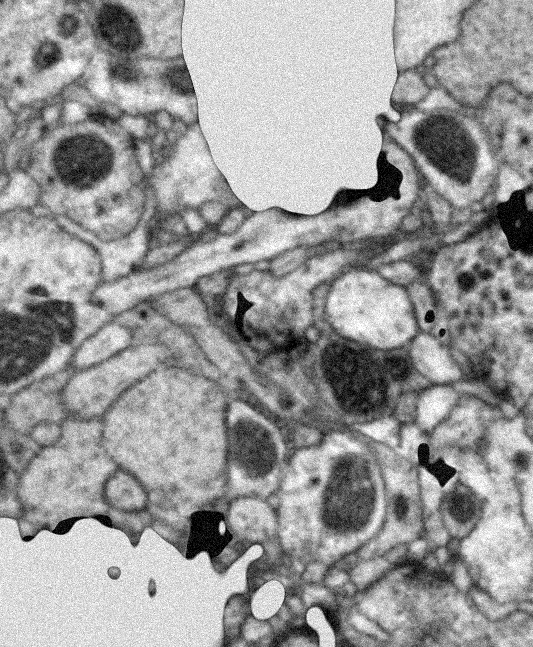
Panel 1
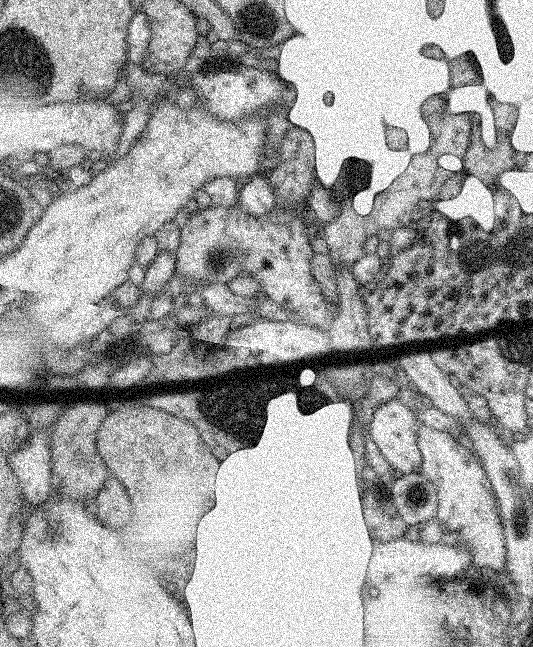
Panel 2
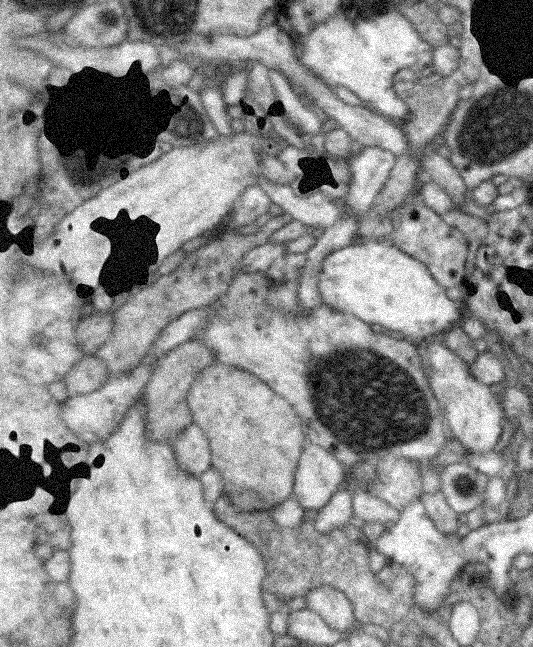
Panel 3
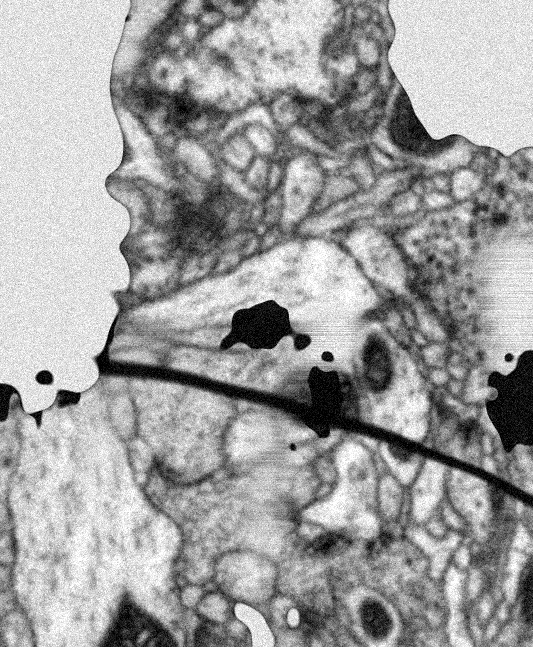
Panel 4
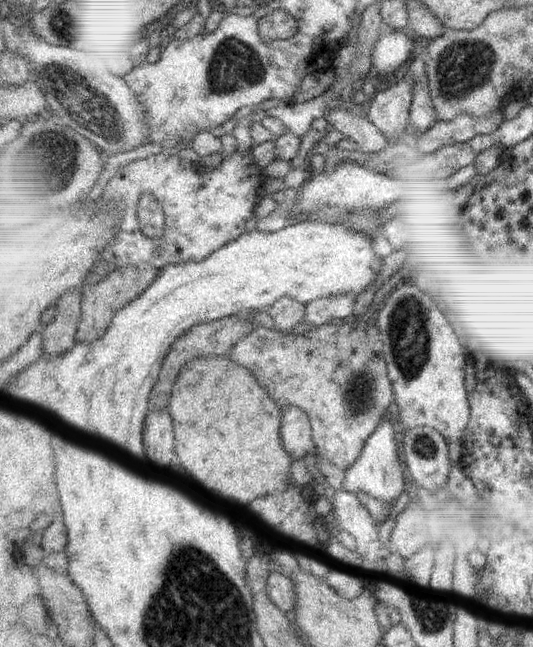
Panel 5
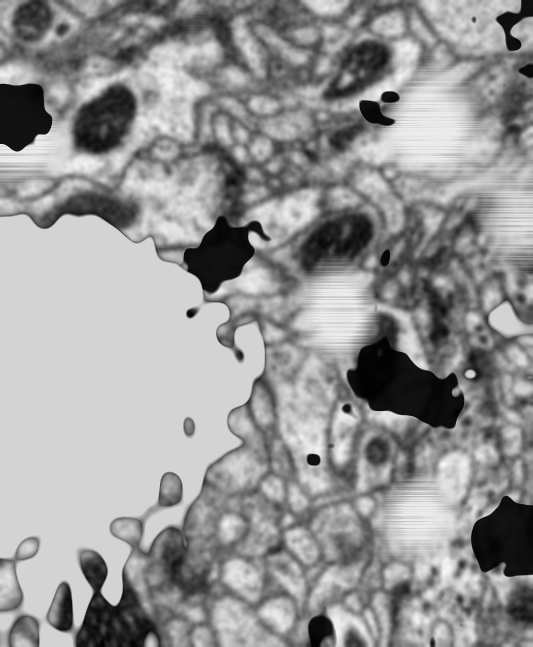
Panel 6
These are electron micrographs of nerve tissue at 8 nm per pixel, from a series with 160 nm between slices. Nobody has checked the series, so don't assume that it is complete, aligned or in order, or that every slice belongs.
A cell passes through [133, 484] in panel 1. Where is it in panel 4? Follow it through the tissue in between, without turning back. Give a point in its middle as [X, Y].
[123, 412]

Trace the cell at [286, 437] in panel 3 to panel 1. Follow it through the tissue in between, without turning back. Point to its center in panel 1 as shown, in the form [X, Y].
[183, 463]

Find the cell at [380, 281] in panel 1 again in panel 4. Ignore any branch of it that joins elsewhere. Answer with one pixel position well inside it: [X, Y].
[309, 281]

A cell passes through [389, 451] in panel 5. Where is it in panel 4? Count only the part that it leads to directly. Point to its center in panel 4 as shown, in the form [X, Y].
[352, 511]

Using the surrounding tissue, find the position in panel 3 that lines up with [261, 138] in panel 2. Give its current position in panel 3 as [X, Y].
[400, 93]

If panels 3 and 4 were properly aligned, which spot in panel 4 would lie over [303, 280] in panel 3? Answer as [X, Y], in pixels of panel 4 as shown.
[243, 299]

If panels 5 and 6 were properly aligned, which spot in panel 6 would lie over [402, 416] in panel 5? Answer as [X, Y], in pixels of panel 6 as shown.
[360, 433]

